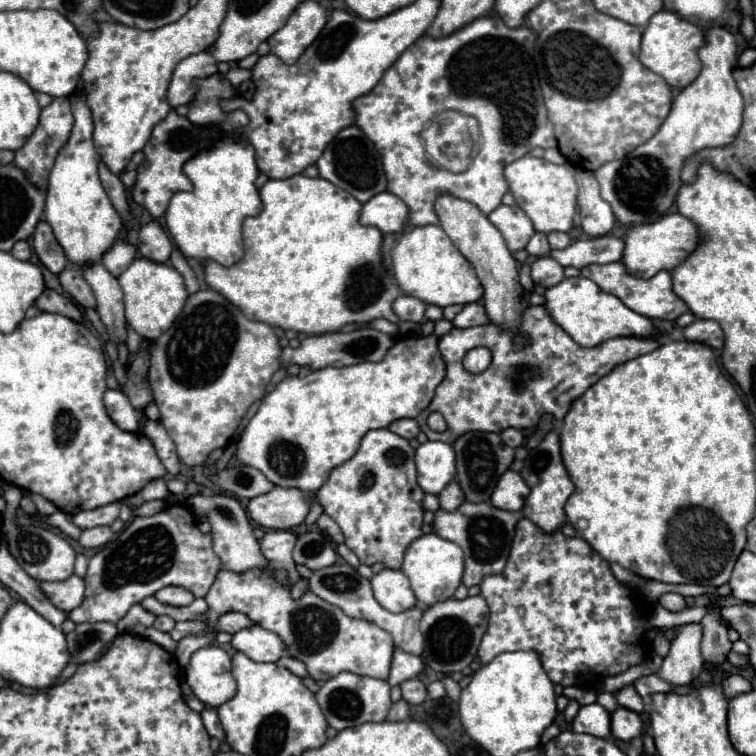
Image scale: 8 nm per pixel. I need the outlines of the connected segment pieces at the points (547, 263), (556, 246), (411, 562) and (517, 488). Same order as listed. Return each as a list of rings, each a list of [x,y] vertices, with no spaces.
[[[537,258],[531,264],[531,278],[533,278],[535,284],[539,284],[543,288],[557,286],[565,278],[563,266],[553,258]]]
[[[551,232],[547,238],[549,238],[549,244],[553,250],[563,250],[565,246],[571,244],[569,234],[563,234],[563,232]]]
[[[423,534],[417,538],[405,552],[405,562],[403,562],[403,574],[411,582],[411,590],[417,596],[419,606],[433,606],[437,602],[453,598],[457,586],[461,584],[461,574],[463,574],[463,554],[461,548],[437,534]]]
[[[507,470],[497,482],[491,502],[501,510],[521,510],[527,496],[529,496],[529,486],[525,486],[521,474]]]

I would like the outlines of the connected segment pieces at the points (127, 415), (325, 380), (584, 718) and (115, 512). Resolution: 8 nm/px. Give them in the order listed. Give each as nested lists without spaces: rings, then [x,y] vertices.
[[[107,390],[103,400],[107,414],[121,430],[139,432],[139,412],[131,406],[129,398],[121,390]]]
[[[405,334],[389,348],[389,354],[385,354],[381,362],[361,362],[345,368],[329,366],[309,372],[303,378],[285,378],[281,384],[275,386],[273,392],[265,396],[255,416],[247,422],[245,432],[239,440],[237,460],[241,464],[255,466],[277,486],[317,492],[327,480],[331,468],[347,462],[357,452],[361,438],[369,430],[387,428],[391,422],[401,418],[415,418],[417,414],[421,414],[421,410],[425,410],[425,406],[429,406],[435,388],[445,378],[445,360],[437,350],[437,342],[439,336],[435,334]]]
[[[601,704],[581,706],[581,710],[575,716],[571,726],[573,726],[573,732],[591,734],[597,738],[609,738],[611,736],[611,716]]]
[[[113,502],[113,504],[101,506],[101,508],[93,508],[93,510],[81,510],[73,516],[73,522],[81,530],[103,526],[103,524],[113,524],[119,516],[119,508],[121,508],[121,502]]]

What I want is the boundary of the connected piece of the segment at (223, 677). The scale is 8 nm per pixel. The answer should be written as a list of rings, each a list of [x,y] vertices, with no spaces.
[[[205,646],[191,656],[187,684],[193,694],[209,708],[221,706],[237,692],[231,674],[231,656],[221,646]]]

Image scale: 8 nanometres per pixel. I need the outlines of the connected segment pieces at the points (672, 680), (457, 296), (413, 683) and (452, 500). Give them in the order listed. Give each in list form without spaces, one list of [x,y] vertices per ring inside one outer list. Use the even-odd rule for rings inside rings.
[[[685,624],[675,630],[677,638],[671,642],[671,650],[657,676],[673,686],[687,686],[693,684],[703,670],[703,658],[699,652],[701,624]]]
[[[437,224],[415,226],[401,234],[393,254],[393,274],[403,290],[403,294],[415,296],[427,304],[449,306],[449,304],[471,304],[483,298],[483,286],[473,270],[473,266],[465,260],[465,256],[455,248],[455,244],[447,238],[447,234]]]
[[[419,678],[403,682],[401,690],[403,690],[403,700],[409,702],[411,706],[417,706],[427,698],[427,686]]]
[[[451,482],[439,494],[439,500],[441,500],[441,510],[457,510],[457,506],[461,506],[461,502],[465,502],[465,498],[463,498],[461,488],[457,486],[457,482]]]

